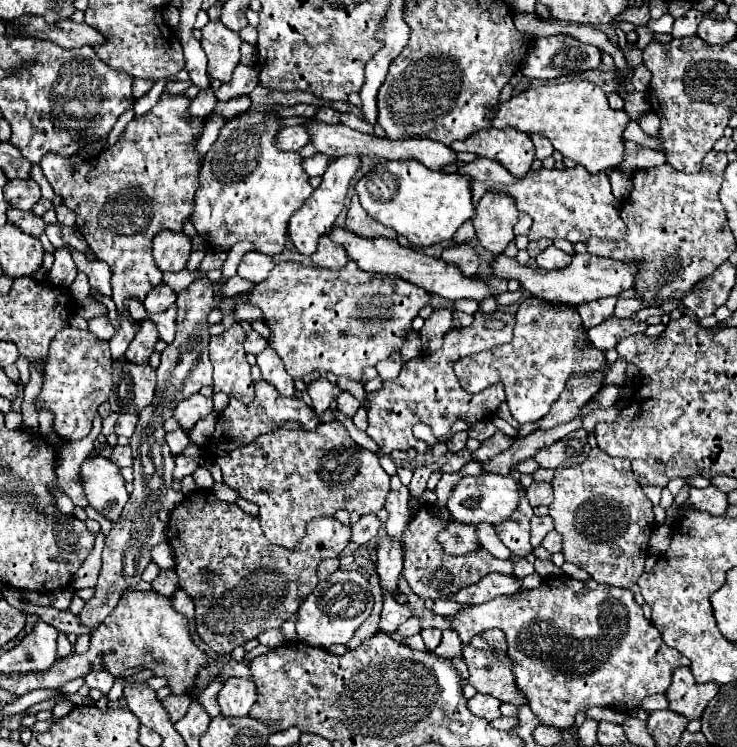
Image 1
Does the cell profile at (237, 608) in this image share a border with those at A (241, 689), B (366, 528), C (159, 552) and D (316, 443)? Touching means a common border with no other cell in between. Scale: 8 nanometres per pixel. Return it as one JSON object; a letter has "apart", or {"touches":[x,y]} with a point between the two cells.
{"A":"apart","B":{"touches":[351,532]},"C":{"touches":[172,552]},"D":{"touches":[302,538]}}

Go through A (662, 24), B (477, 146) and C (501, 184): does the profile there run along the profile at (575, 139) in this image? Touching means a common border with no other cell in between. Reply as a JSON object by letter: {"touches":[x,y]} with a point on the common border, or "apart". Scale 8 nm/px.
{"A":"apart","B":{"touches":[511,128]},"C":{"touches":[589,171]}}

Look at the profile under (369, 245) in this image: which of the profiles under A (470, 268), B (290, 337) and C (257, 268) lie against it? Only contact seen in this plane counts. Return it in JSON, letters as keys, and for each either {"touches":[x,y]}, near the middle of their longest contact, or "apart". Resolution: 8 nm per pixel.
{"A":{"touches":[458,267]},"B":{"touches":[390,275]},"C":"apart"}

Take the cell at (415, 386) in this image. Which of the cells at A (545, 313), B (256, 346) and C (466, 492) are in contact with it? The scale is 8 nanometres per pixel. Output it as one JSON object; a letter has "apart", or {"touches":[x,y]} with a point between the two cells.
{"A":{"touches":[478,352]},"B":"apart","C":"apart"}

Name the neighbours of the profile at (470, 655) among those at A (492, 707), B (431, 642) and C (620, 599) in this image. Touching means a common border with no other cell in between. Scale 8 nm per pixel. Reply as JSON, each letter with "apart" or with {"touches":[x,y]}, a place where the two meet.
{"A":{"touches":[492,695]},"B":"apart","C":{"touches":[514,678]}}

